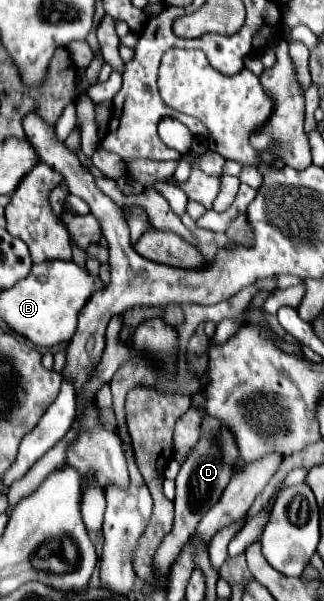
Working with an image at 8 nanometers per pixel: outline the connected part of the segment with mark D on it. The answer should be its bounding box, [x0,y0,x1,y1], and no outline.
[155,412,239,572]

